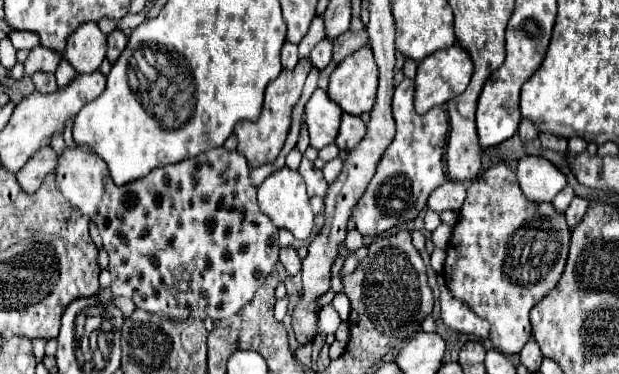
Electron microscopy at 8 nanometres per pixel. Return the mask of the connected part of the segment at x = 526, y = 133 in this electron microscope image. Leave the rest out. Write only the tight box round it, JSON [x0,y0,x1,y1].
[519,120,539,142]

